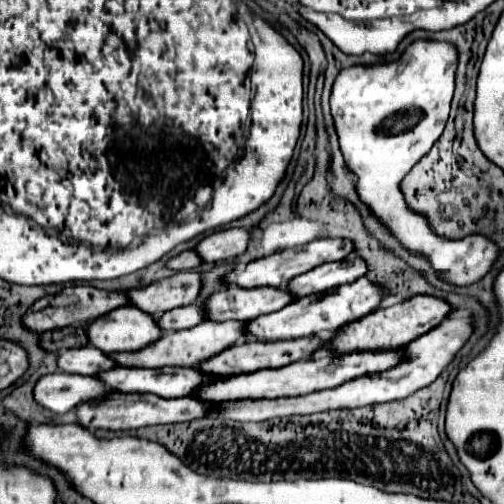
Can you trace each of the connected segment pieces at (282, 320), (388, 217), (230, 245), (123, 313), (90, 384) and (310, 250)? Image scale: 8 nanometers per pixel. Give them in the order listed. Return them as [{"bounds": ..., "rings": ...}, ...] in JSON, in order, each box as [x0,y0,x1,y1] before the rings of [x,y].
[{"bounds":[247,276,387,340],"rings":[[[363,276],[351,284],[331,288],[325,294],[303,296],[297,302],[291,302],[289,306],[273,312],[273,314],[265,314],[261,318],[255,318],[249,322],[247,332],[257,336],[257,338],[265,338],[265,340],[303,338],[303,336],[333,338],[337,334],[337,330],[341,330],[343,326],[347,326],[347,324],[371,314],[373,310],[377,310],[385,298],[387,298],[385,288]]]},{"bounds":[331,38,501,286],"rings":[[[417,38],[397,60],[343,68],[333,84],[331,112],[341,152],[349,168],[359,176],[357,192],[361,200],[405,248],[425,254],[443,280],[469,286],[491,272],[501,252],[499,246],[483,234],[465,238],[437,236],[427,216],[411,210],[401,192],[401,180],[443,134],[455,92],[457,64],[459,52],[453,42]]]},{"bounds":[195,228,249,262],"rings":[[[227,228],[205,236],[195,248],[205,262],[221,262],[227,258],[241,256],[249,244],[247,228]]]},{"bounds":[87,306,163,352],"rings":[[[123,306],[97,318],[87,326],[89,342],[99,350],[137,352],[143,346],[157,342],[163,334],[157,318],[145,314],[137,306]]]},{"bounds":[35,372,107,414],"rings":[[[55,372],[43,376],[35,386],[35,400],[53,414],[67,414],[83,402],[105,398],[107,386],[93,376]]]},{"bounds":[225,238,355,288],"rings":[[[319,238],[319,240],[313,240],[309,244],[295,246],[295,248],[285,248],[281,252],[275,252],[275,254],[263,256],[259,260],[253,260],[253,262],[247,264],[247,268],[241,274],[233,274],[231,272],[225,278],[225,282],[229,282],[229,284],[237,282],[243,288],[253,288],[253,286],[277,286],[277,288],[285,288],[295,276],[305,274],[305,272],[317,268],[319,264],[325,264],[325,262],[331,262],[331,260],[345,260],[353,250],[355,248],[353,248],[351,240],[345,240],[345,238]]]}]

